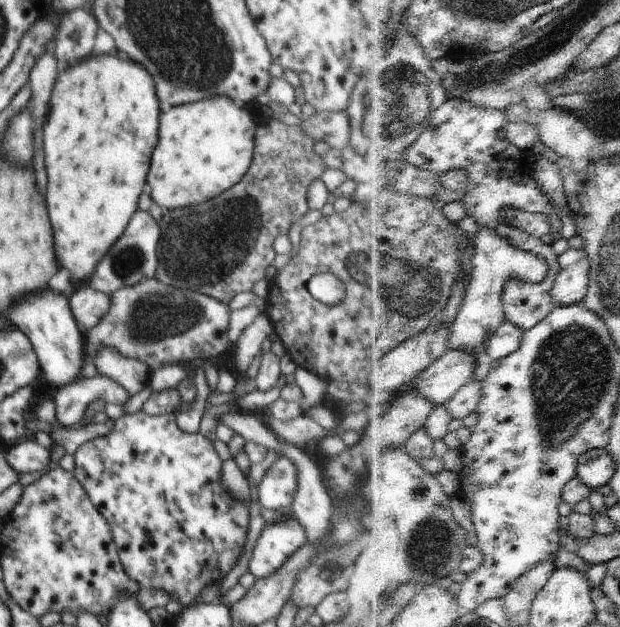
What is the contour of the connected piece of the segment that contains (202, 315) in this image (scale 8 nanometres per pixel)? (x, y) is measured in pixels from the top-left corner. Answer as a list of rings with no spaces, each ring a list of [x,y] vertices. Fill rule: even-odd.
[[[156,277],[142,279],[136,285],[130,285],[110,293],[110,309],[108,313],[84,334],[84,353],[87,360],[94,359],[94,355],[102,347],[116,349],[122,357],[136,359],[150,369],[158,369],[160,365],[178,365],[181,361],[213,361],[222,358],[222,353],[230,349],[228,341],[229,307],[218,299],[199,291],[176,288],[164,285]]]

